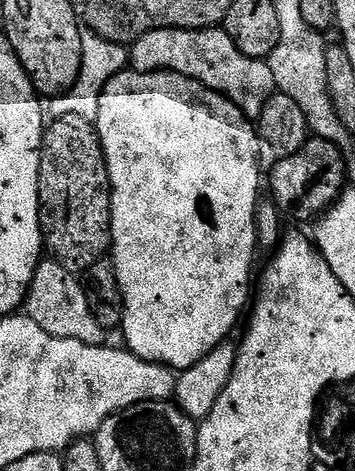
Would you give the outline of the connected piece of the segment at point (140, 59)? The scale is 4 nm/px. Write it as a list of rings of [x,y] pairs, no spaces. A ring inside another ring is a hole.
[[[220,26],[199,28],[198,30],[178,30],[177,28],[154,30],[150,34],[138,38],[135,44],[131,45],[130,68],[133,72],[177,72],[185,75],[186,78],[197,80],[202,86],[208,87],[211,91],[224,95],[230,102],[234,102],[234,106],[238,106],[242,110],[242,114],[249,118],[259,118],[266,102],[277,91],[271,63],[268,60],[255,60],[242,54],[242,50],[238,50],[238,46],[234,46],[234,38],[230,38],[228,31]]]

